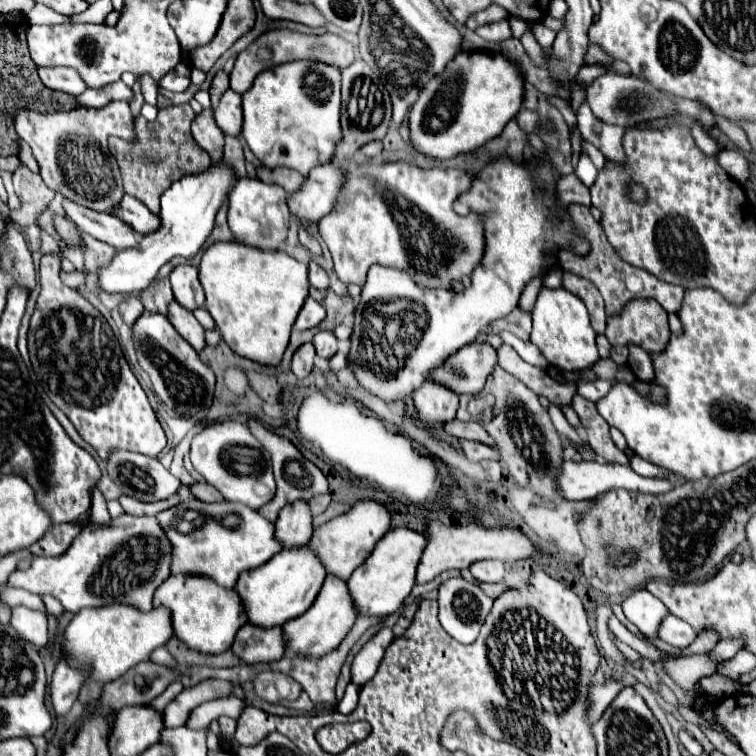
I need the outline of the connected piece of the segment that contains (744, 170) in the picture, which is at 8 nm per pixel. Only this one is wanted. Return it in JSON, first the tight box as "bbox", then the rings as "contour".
{"bbox":[716,149,750,185],"contour":[[[724,149],[722,153],[718,153],[716,161],[726,169],[726,173],[730,177],[734,177],[736,181],[742,181],[742,185],[746,185],[750,181],[750,163],[740,151]]]}

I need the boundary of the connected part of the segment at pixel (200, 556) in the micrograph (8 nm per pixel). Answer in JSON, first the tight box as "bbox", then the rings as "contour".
{"bbox":[156,499,282,589],"contour":[[[190,499],[158,513],[156,517],[160,525],[164,525],[168,539],[172,539],[172,575],[204,575],[232,589],[242,571],[264,565],[282,549],[282,543],[274,537],[274,523],[240,503],[202,503],[198,499]]]}

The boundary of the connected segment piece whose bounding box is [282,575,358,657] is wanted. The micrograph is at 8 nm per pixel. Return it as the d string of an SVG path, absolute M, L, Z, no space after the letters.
M328 575L316 601L312 603L312 607L306 613L302 613L300 617L282 625L284 635L286 635L286 647L288 647L288 651L292 651L296 655L322 657L342 643L342 639L348 635L348 631L352 629L356 619L358 619L358 609L348 591L348 583L336 575Z

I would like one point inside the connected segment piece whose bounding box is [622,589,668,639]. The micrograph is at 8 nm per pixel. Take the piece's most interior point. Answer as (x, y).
(645, 611)

